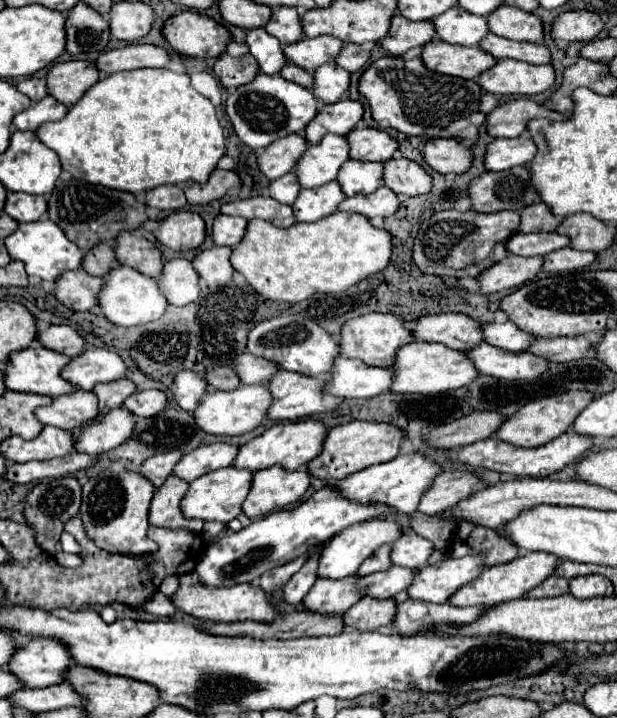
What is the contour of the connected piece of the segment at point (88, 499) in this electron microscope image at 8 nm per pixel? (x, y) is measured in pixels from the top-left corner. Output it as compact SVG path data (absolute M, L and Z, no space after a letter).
M107 471L99 473L95 479L89 479L83 485L83 501L79 509L79 517L83 521L85 533L93 543L105 551L143 557L157 551L157 545L147 537L147 513L149 499L153 499L155 487L139 473L127 471L119 475L109 475Z

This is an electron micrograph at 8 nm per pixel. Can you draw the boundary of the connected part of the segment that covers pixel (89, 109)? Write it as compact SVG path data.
M133 69L99 79L79 99L79 103L69 109L65 119L41 125L37 129L37 137L59 155L61 167L75 179L101 183L103 187L135 195L159 185L185 181L207 183L225 153L223 127L217 119L213 103L191 87L189 75L179 75L169 69Z

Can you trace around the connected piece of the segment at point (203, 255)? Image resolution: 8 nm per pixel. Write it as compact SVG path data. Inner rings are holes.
M213 247L207 251L201 251L193 259L193 267L197 269L199 277L207 283L207 287L221 287L227 285L233 279L235 269L231 267L231 247Z

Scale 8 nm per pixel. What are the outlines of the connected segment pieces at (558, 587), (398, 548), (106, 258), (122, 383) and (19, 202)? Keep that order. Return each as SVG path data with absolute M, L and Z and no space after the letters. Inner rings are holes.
M551 575L543 583L539 583L539 587L533 587L527 593L527 597L541 599L541 597L557 597L557 595L565 595L565 593L569 593L569 581L565 577Z
M409 531L409 535L401 535L401 539L393 543L391 563L407 569L421 569L427 565L431 553L433 545L427 539L419 537L417 533Z
M99 243L97 247L93 247L93 251L89 251L83 261L83 269L89 275L97 277L105 277L111 271L111 265L117 267L117 259L115 259L115 249L111 251L111 245L107 243Z
M119 379L119 381L113 381L113 383L105 383L105 385L97 385L93 389L93 393L99 397L99 407L101 407L101 413L105 411L111 411L111 409L117 409L123 405L123 401L133 395L137 391L135 383L131 379Z
M9 193L5 203L5 213L17 219L19 223L39 221L47 213L45 197L27 195L27 193Z

